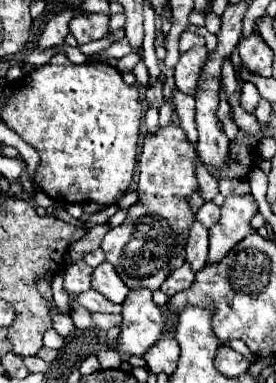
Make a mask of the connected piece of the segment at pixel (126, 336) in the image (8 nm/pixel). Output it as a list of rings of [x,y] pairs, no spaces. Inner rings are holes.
[[[137,288],[131,290],[123,302],[123,322],[119,334],[119,348],[125,354],[143,356],[163,330],[163,312],[153,302],[151,290]]]

